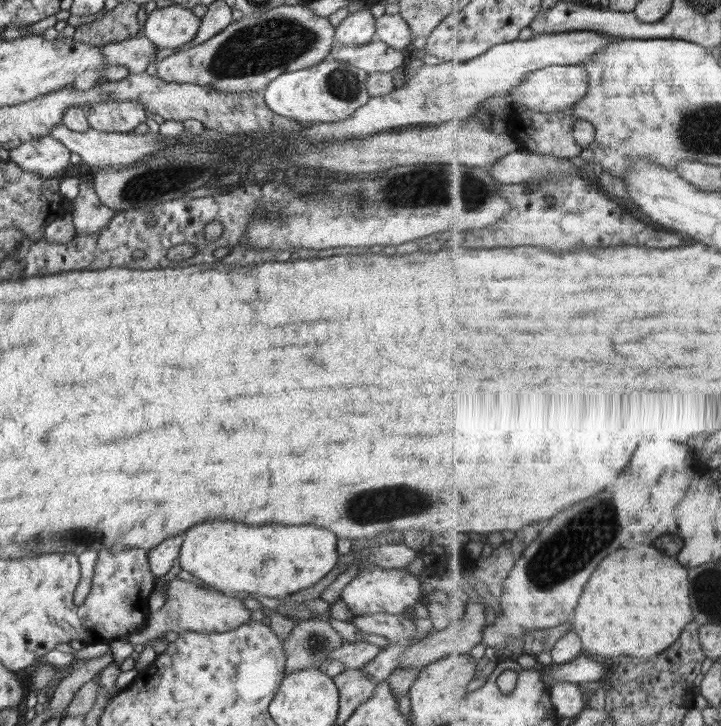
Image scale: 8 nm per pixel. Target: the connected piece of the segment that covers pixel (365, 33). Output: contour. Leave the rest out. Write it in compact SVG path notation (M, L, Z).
M370 9L355 10L335 28L335 40L341 45L360 46L375 37L376 21Z

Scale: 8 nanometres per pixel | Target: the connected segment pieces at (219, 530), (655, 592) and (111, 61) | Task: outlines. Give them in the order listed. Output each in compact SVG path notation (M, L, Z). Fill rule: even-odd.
M207 521L189 528L179 550L181 570L227 594L284 598L314 586L337 564L337 536L316 525L248 526L232 521Z
M642 544L634 550L620 548L594 574L584 602L574 616L574 630L584 638L586 648L598 656L658 656L674 646L686 626L697 620L690 598L690 582L690 570L676 556L652 544Z
M139 35L134 38L106 44L101 47L101 53L109 66L125 66L129 73L145 71L149 65L149 58L157 52L158 48L145 36Z

